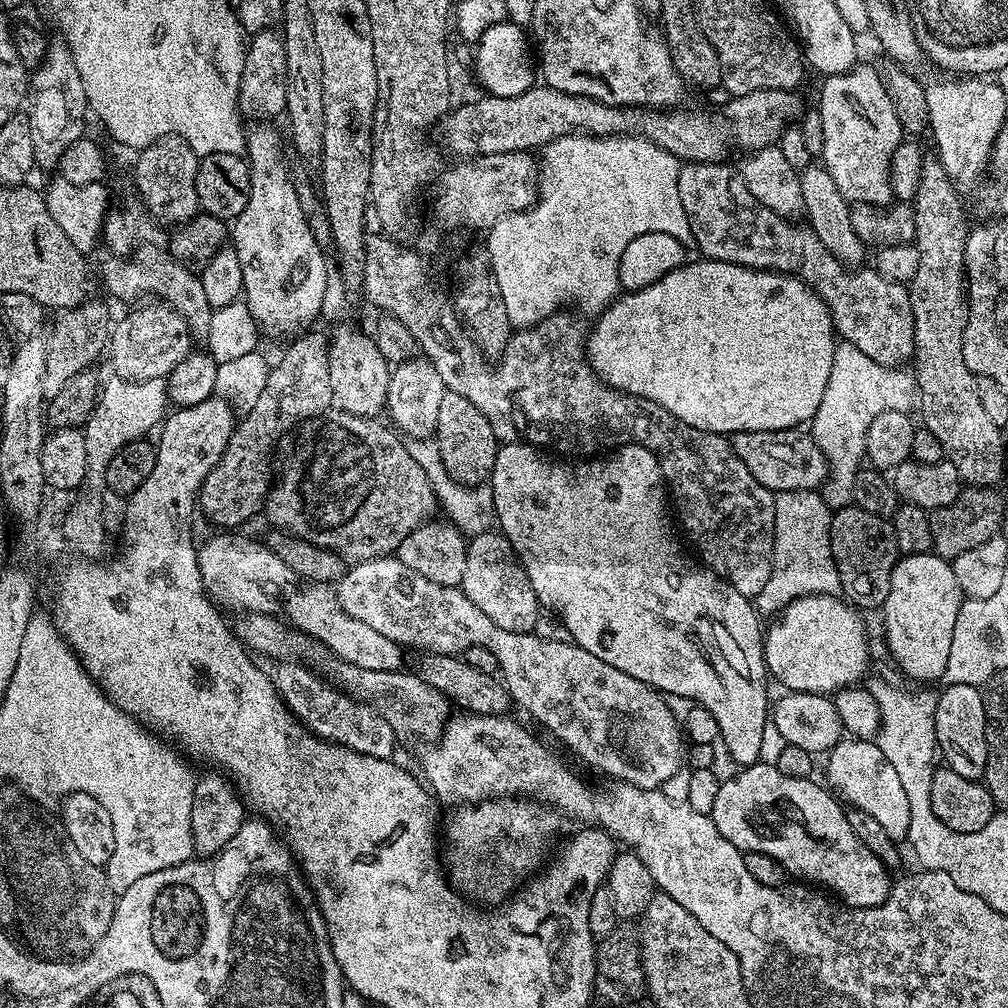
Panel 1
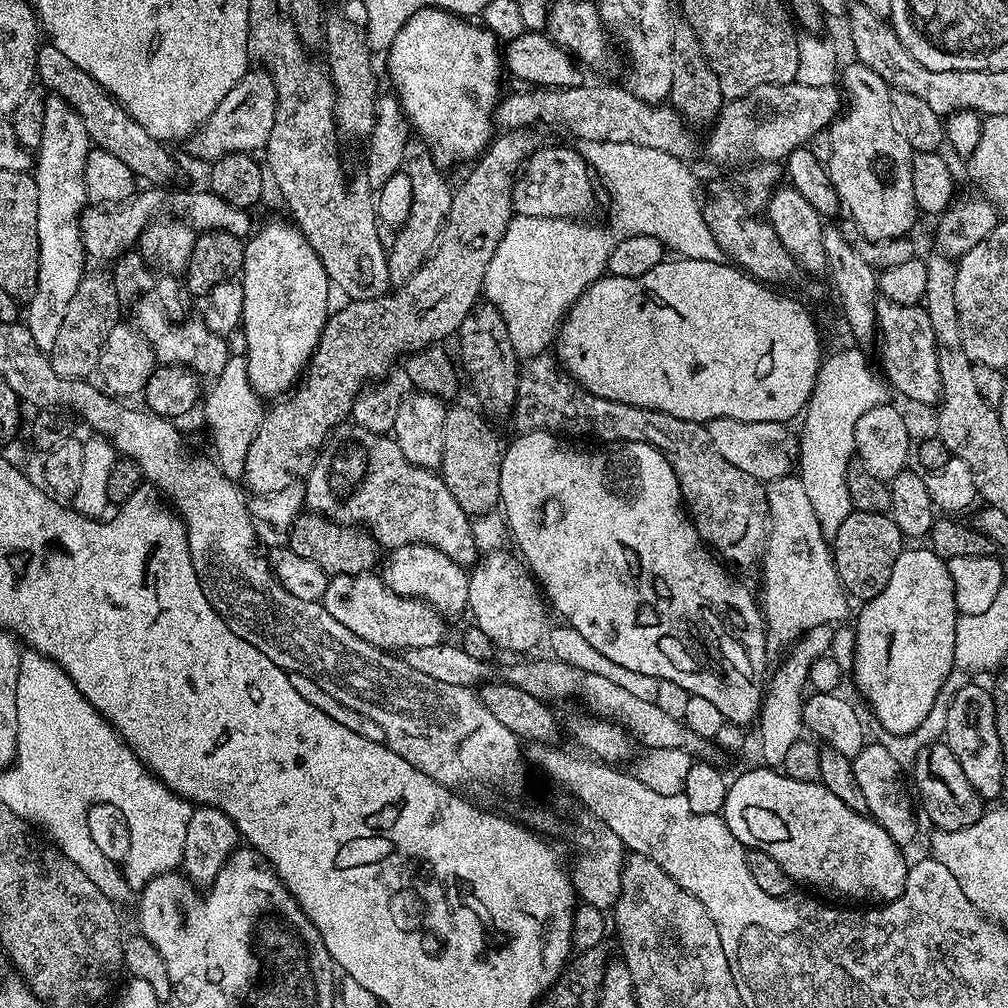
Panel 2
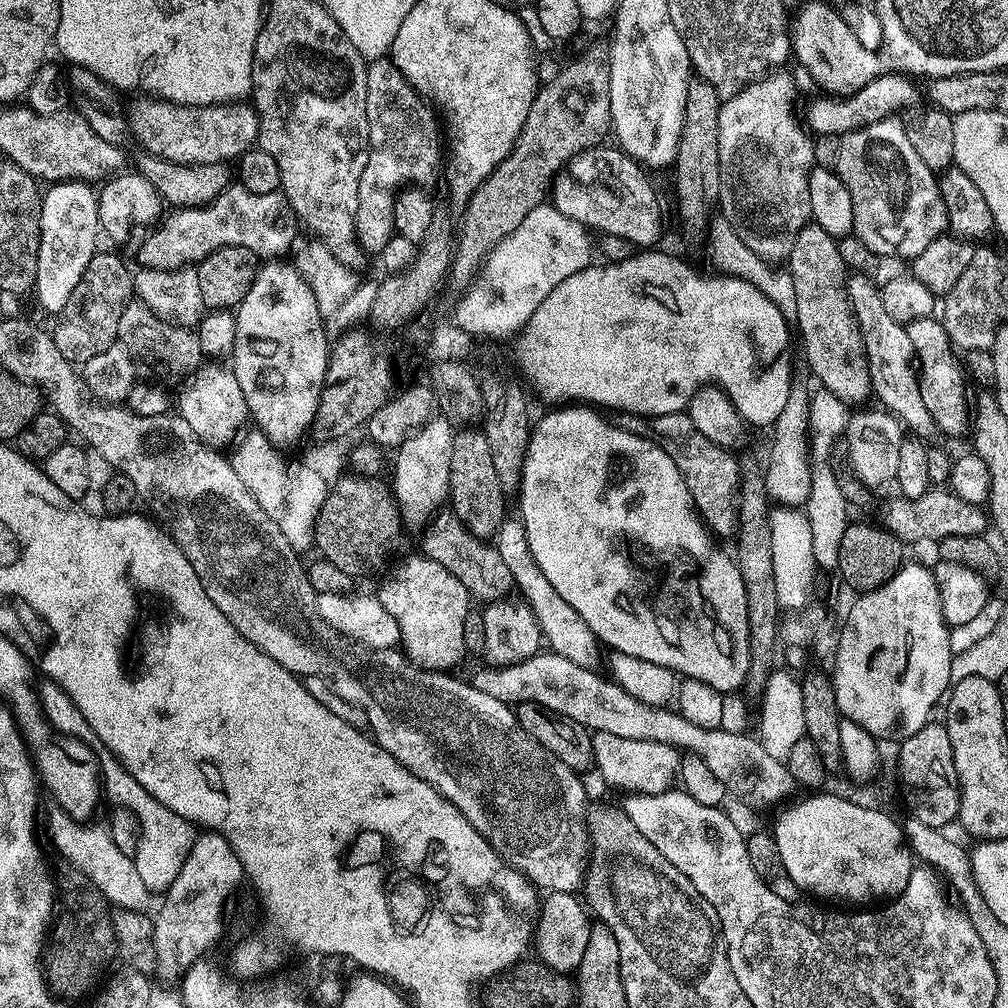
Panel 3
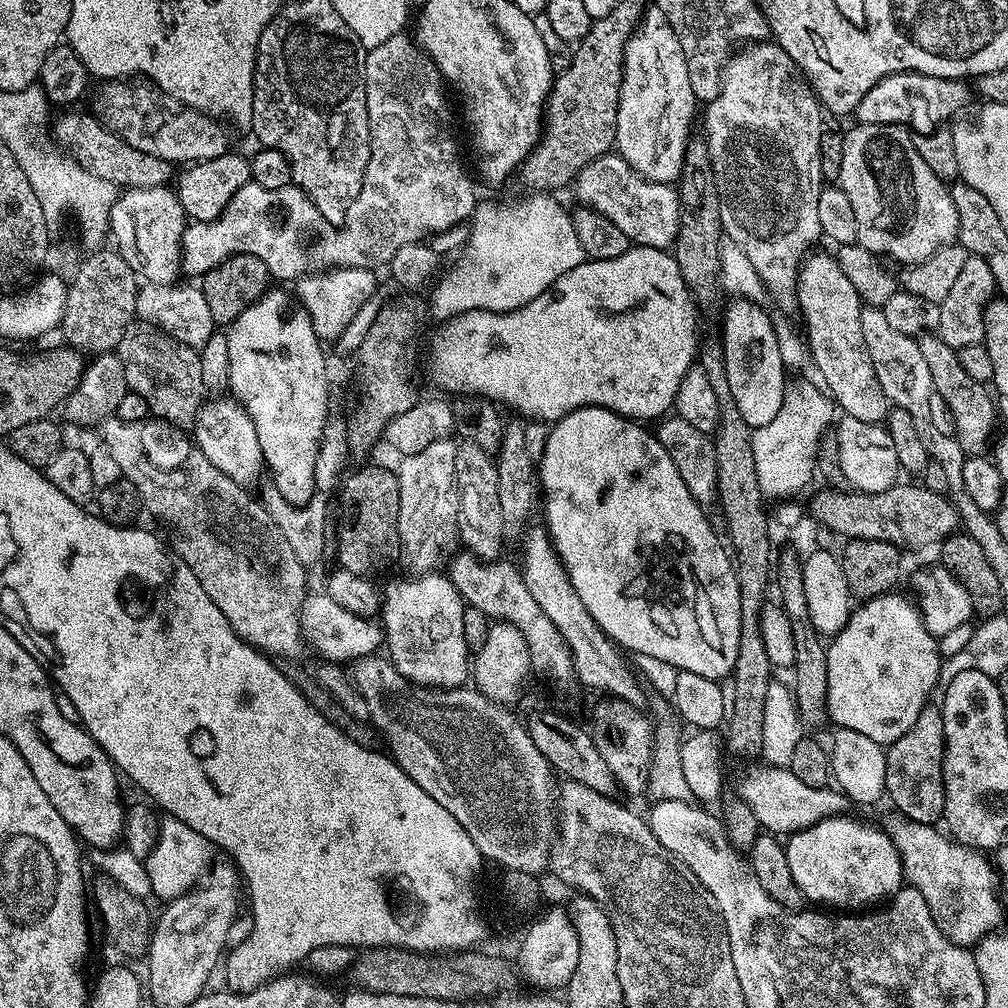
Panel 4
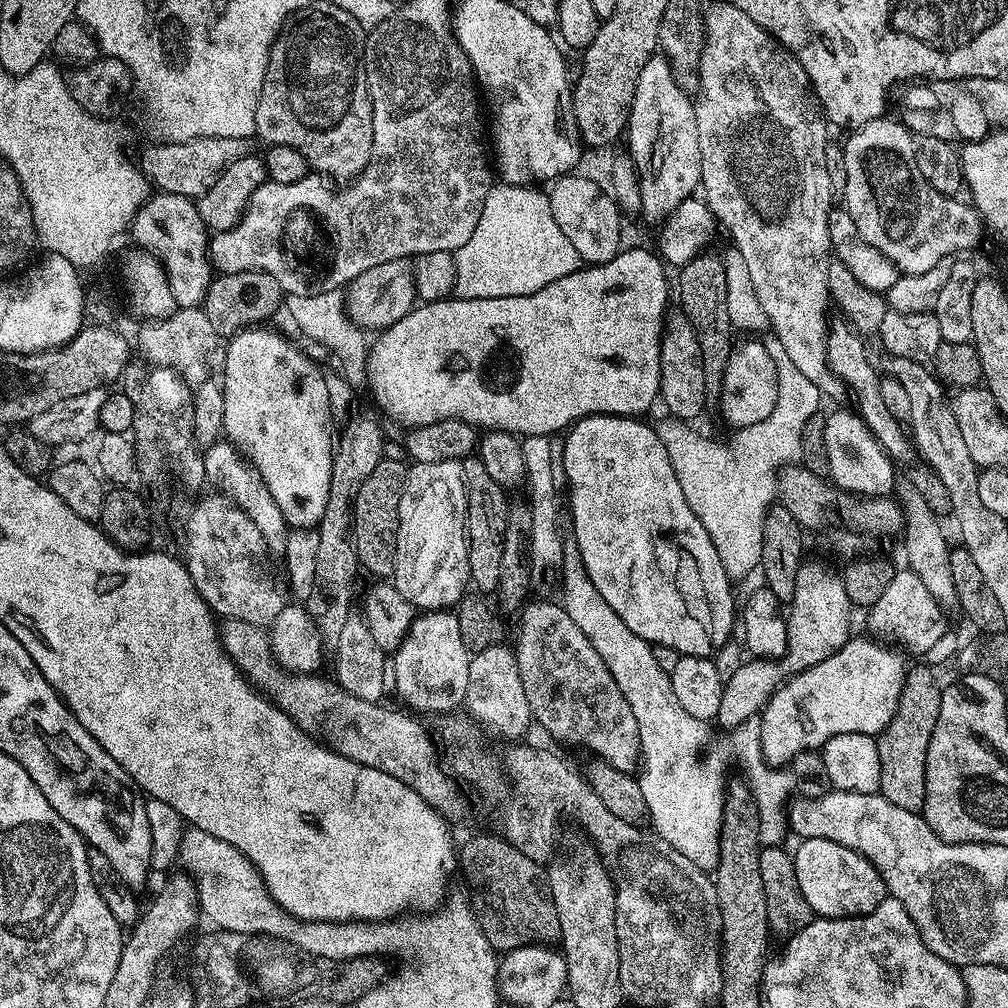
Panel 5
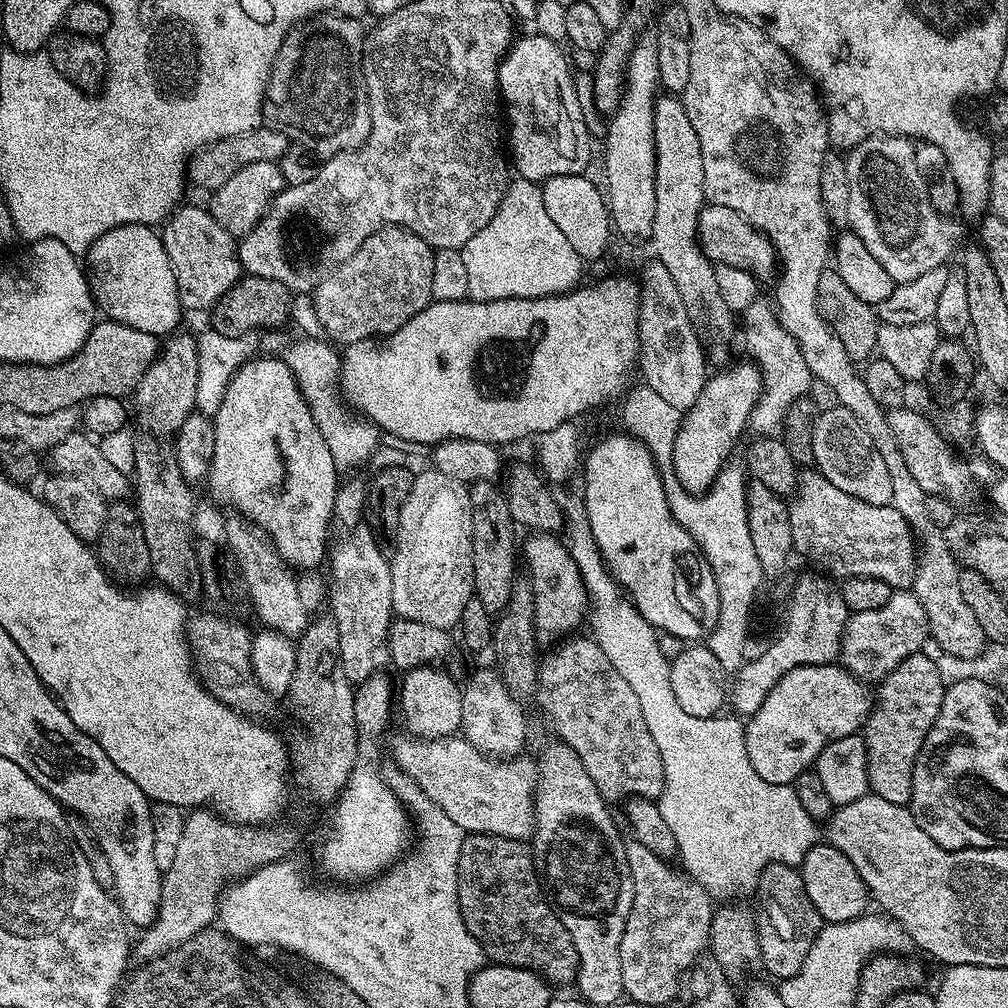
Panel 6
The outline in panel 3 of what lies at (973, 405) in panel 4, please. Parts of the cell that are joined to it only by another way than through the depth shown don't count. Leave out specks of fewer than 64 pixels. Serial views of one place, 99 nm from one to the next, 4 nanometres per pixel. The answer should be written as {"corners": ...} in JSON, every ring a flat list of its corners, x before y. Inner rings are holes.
{"corners":[[935,315,918,318,907,324,910,346,915,363,918,365,918,377,922,402,930,410,935,431,945,432,948,436,960,436,970,428,970,392,964,389,966,372,954,351,954,345,948,339,943,323]]}

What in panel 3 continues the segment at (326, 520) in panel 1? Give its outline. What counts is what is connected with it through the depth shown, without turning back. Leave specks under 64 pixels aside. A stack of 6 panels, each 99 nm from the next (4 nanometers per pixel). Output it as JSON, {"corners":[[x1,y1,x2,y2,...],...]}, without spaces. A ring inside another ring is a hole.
{"corners":[[440,510,435,513,427,521,426,527,423,529,424,537,420,540,419,551,423,555,429,556,434,562,438,562,438,566,446,566,446,570,450,570,450,574,454,574,454,578,458,578,458,582,462,582,462,586,466,586,469,597,480,599,480,602,491,602,505,597,512,586,512,572,509,561,504,560,495,546,487,539,475,536,463,522,461,522,456,513,451,510]]}

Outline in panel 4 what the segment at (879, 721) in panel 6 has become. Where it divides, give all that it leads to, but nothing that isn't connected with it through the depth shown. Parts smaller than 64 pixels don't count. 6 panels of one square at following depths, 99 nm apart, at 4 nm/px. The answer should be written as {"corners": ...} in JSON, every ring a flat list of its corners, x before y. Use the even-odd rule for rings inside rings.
{"corners":[[935,703,925,704,922,714,918,714,918,722,902,734,893,744,886,748,886,786,884,787,887,799,892,799,892,804,899,815,913,820,919,824,933,826,941,823,944,807,946,806,946,790,944,789,944,723,939,707]]}

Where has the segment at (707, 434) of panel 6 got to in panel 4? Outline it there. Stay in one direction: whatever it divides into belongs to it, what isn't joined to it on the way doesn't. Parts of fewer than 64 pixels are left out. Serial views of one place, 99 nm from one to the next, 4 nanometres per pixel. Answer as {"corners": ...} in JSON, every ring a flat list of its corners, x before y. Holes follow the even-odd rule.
{"corners":[[736,298,731,303,724,312,724,340,722,339,726,378,730,378,730,390,734,394,736,408,746,418,749,426,768,424,782,407,786,385,786,371,782,353,778,350,778,338,774,334,772,316,764,313,767,311,761,305,752,304,749,300]]}

